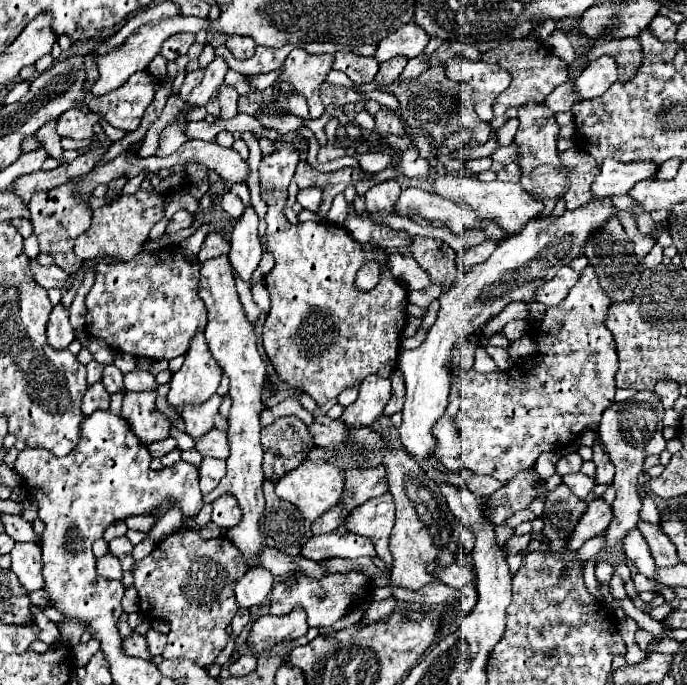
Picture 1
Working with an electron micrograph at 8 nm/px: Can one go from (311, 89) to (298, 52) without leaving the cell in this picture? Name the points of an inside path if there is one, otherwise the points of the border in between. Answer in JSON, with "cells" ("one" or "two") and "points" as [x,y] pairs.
{"cells":"one","points":[[307,85]]}

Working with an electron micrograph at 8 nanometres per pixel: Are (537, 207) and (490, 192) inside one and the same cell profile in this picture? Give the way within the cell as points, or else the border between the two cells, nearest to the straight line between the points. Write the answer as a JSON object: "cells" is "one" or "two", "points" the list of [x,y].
{"cells":"one","points":[[513,205]]}

